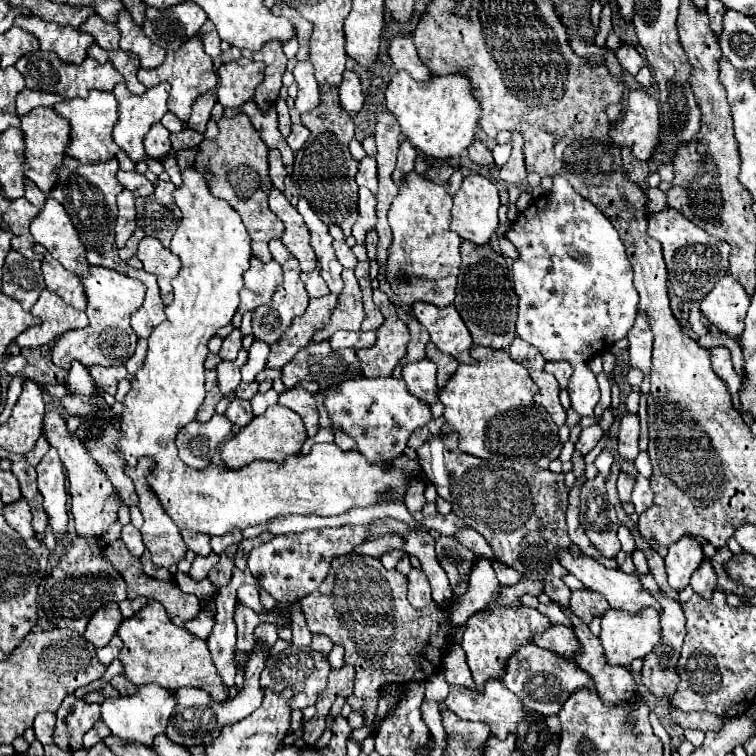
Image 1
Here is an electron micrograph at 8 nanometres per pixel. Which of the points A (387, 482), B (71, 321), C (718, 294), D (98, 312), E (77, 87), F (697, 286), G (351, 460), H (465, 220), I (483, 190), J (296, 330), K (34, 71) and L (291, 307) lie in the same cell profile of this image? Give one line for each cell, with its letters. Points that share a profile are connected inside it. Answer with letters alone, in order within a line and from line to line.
A G
B
C
D
E K
F
H I
J
L

